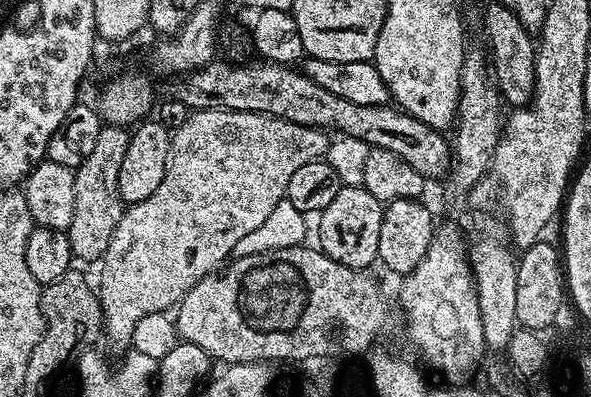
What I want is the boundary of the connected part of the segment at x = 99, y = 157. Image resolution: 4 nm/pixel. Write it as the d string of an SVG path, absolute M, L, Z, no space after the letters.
M124 127L101 128L100 137L94 142L90 155L74 170L74 215L70 215L70 227L66 230L70 239L72 256L77 262L99 262L110 246L111 236L122 219L126 206L118 191L118 170L122 168L122 158L130 133Z

